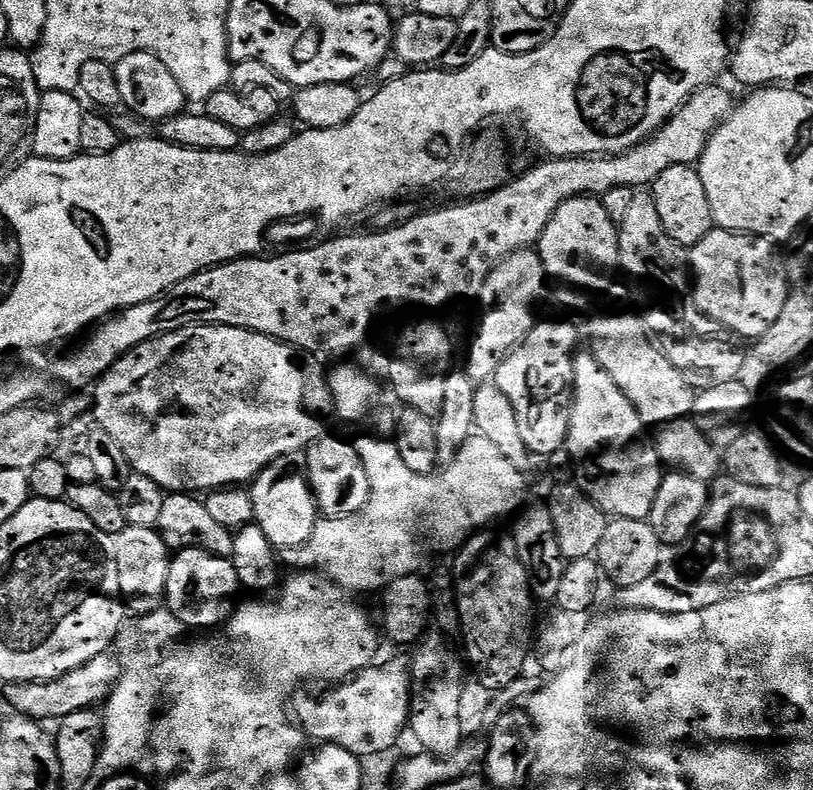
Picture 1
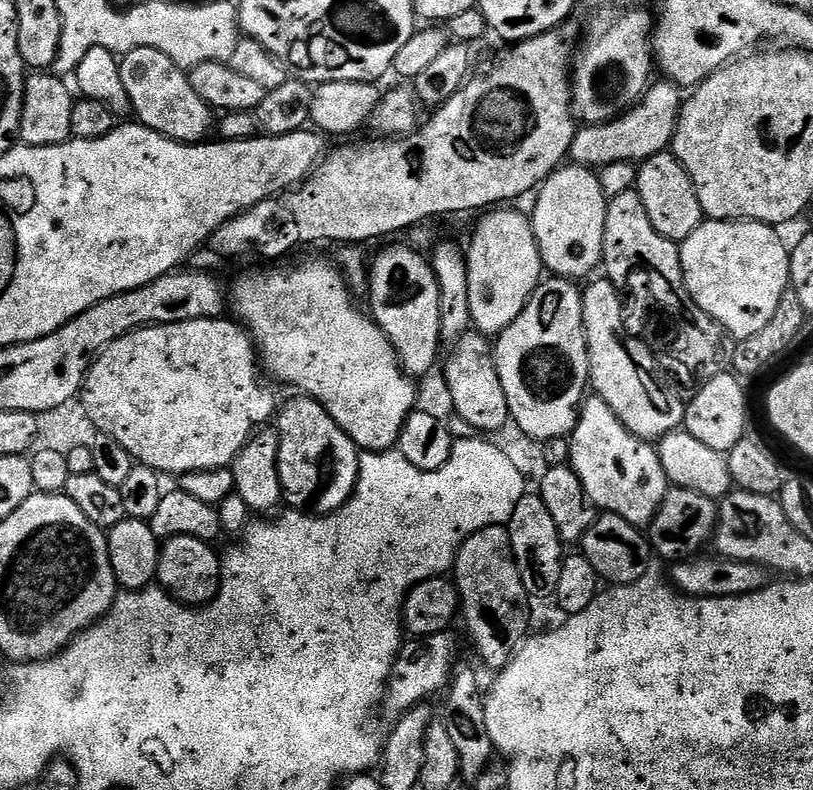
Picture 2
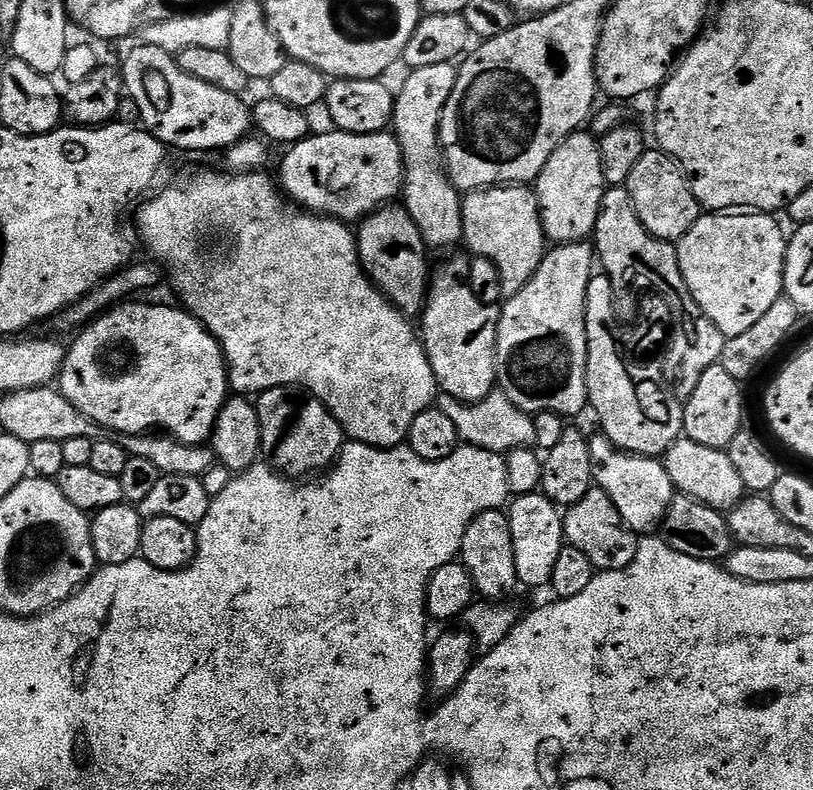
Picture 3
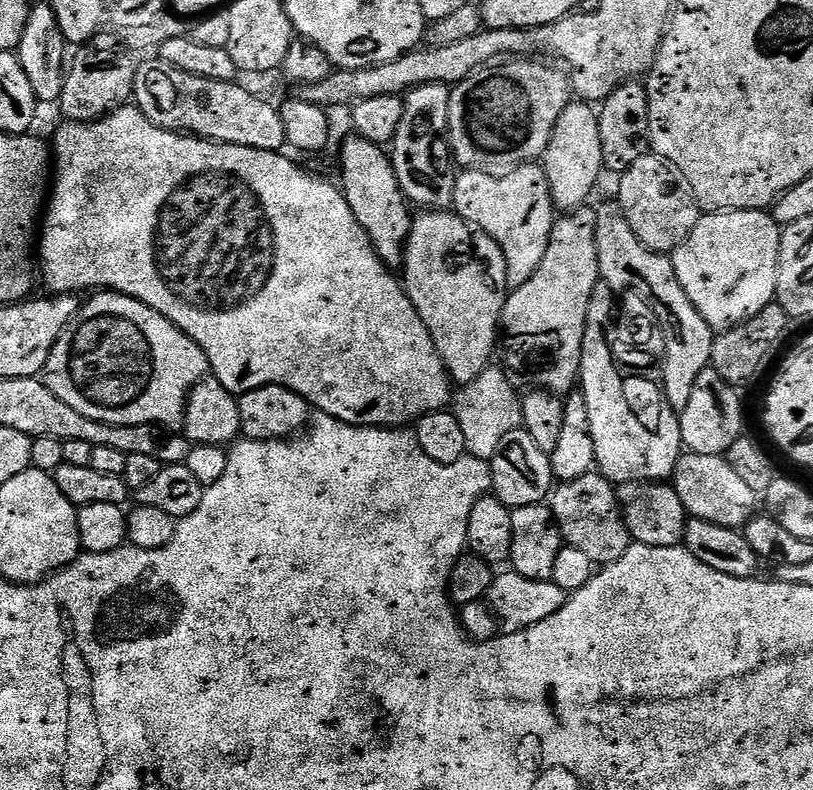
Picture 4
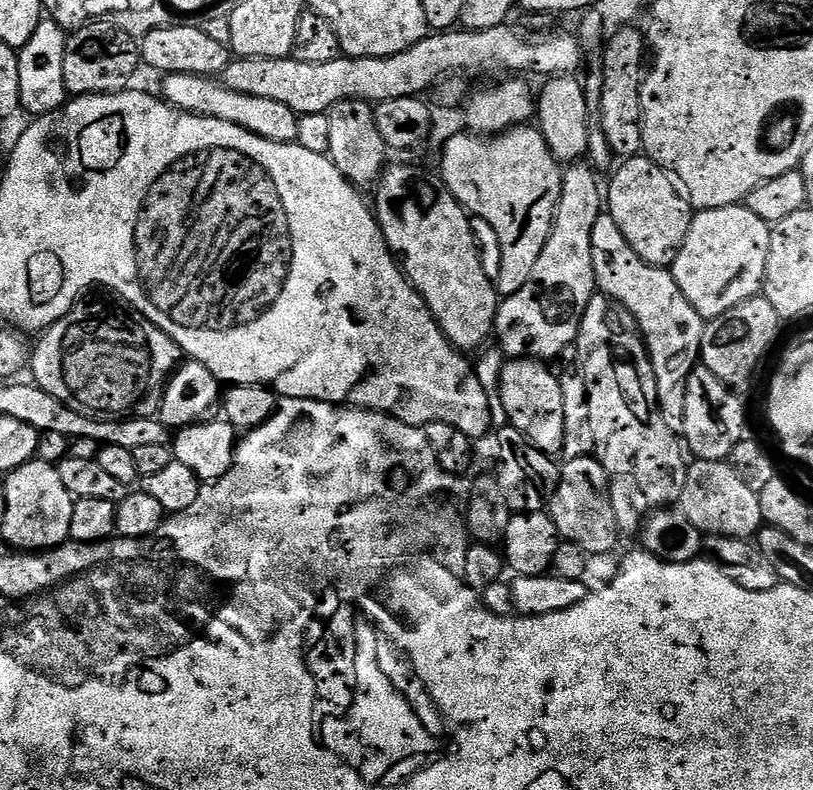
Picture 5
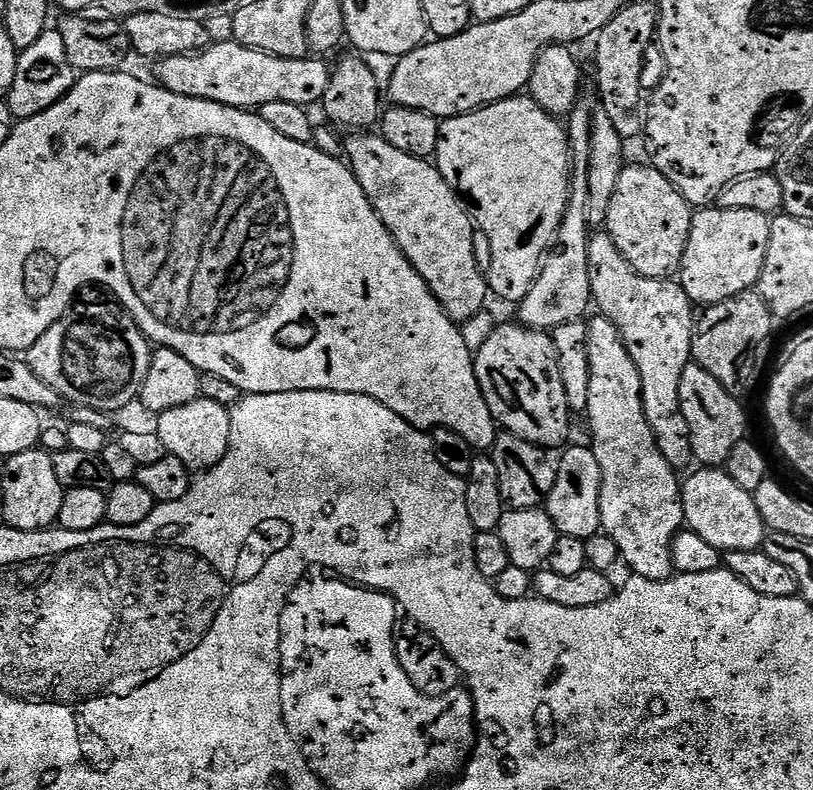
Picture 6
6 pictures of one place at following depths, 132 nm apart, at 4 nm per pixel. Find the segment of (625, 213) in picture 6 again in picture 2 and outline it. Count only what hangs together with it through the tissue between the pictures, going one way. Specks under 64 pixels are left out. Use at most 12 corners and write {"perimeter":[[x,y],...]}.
{"perimeter":[[671,151],[639,165],[634,190],[658,234],[682,241],[706,219]]}

